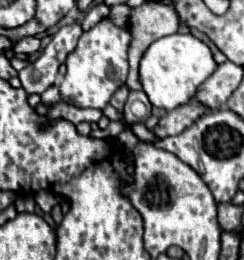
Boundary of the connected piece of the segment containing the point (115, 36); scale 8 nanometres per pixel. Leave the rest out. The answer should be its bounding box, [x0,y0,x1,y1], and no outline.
[60,17,130,109]

